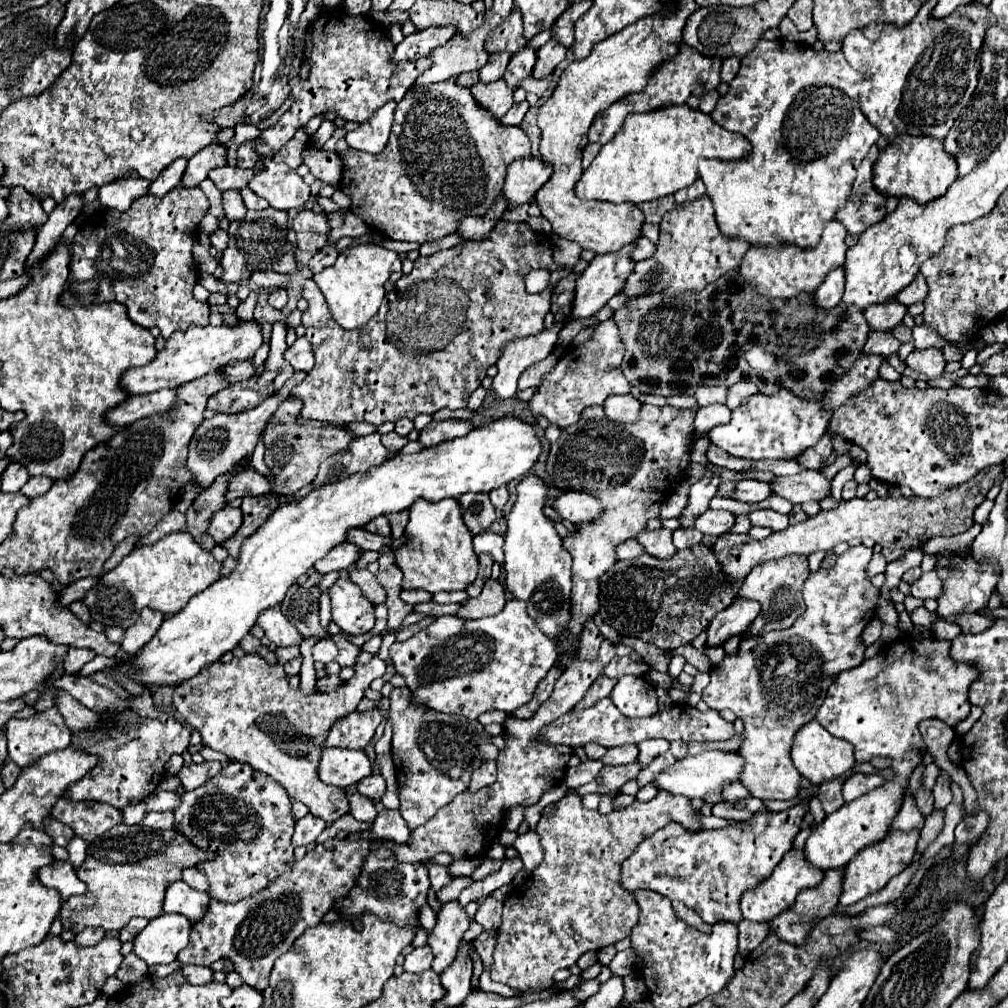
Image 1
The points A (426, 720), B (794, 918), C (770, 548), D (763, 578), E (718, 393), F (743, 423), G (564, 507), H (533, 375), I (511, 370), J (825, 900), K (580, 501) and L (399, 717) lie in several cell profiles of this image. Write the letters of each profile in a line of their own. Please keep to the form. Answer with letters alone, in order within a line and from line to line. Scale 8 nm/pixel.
A L
B J
C
D
E
F
G K
H
I

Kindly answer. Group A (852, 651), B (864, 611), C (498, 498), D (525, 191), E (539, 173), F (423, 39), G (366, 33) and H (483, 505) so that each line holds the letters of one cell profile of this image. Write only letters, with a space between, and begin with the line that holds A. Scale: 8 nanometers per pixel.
A B
C
D E
F
G
H

